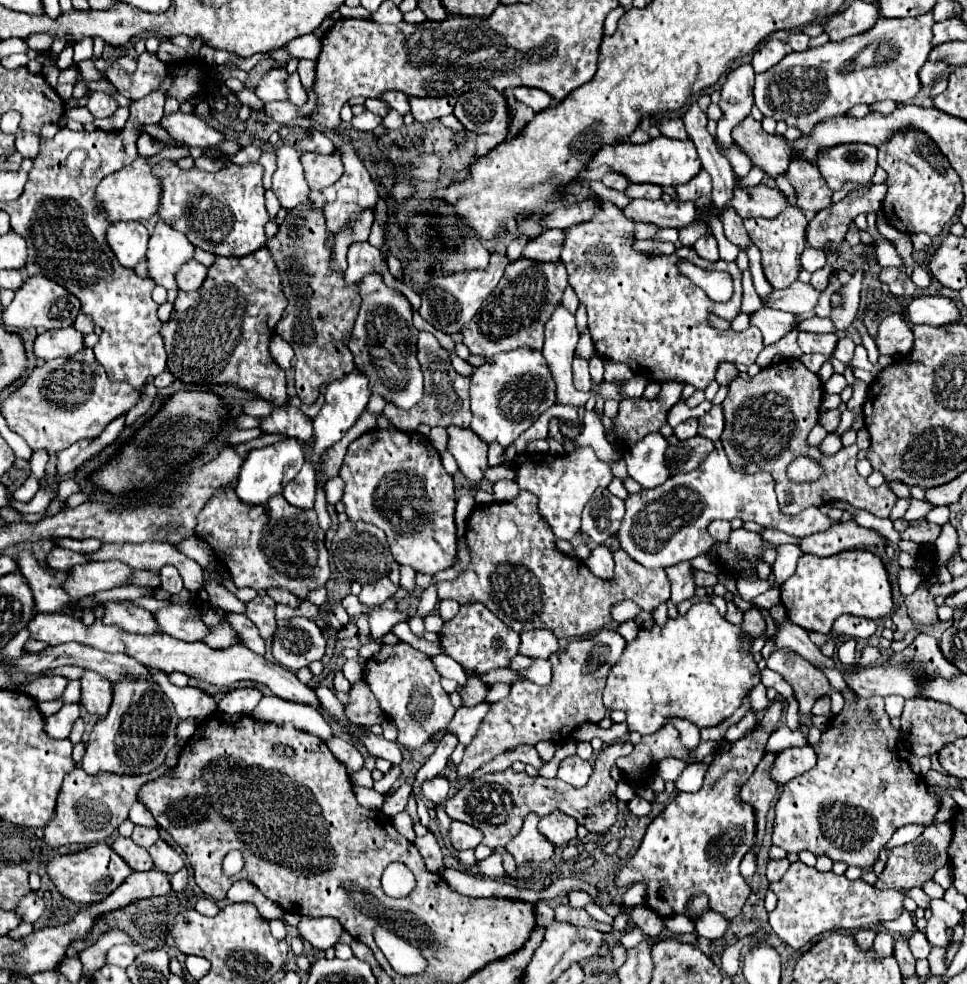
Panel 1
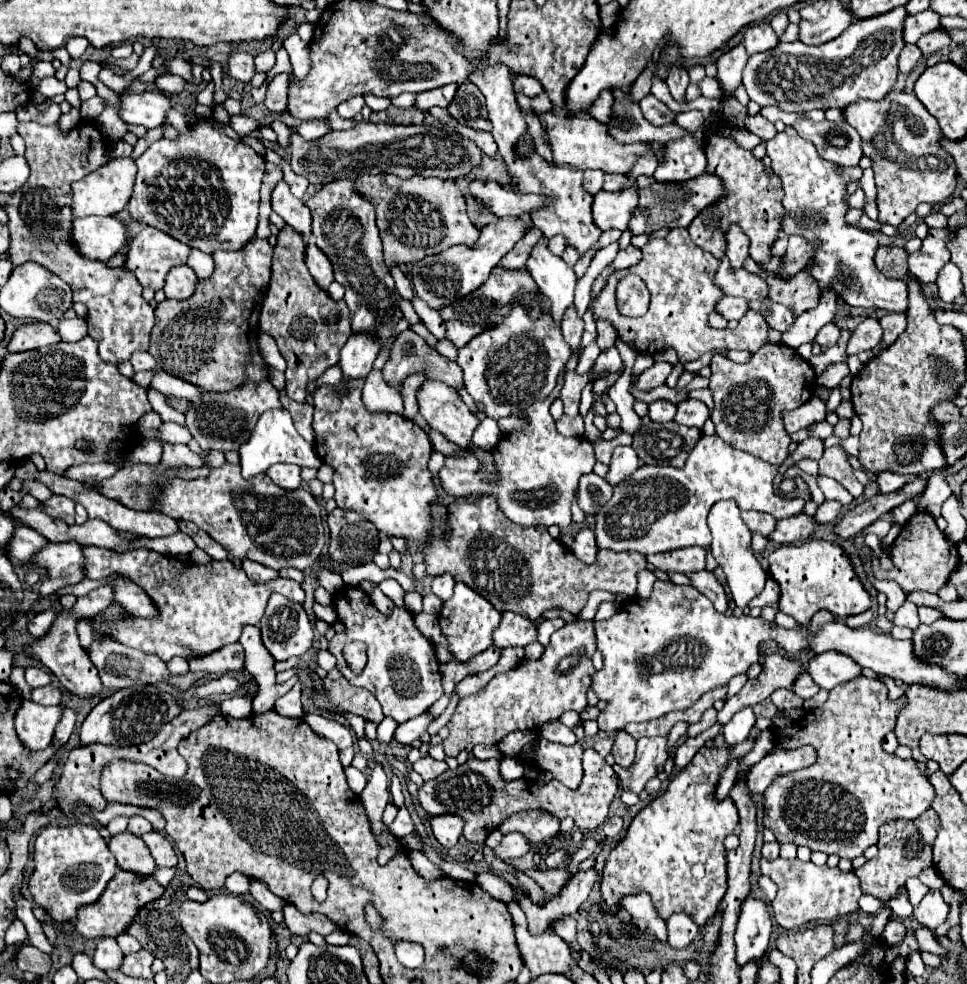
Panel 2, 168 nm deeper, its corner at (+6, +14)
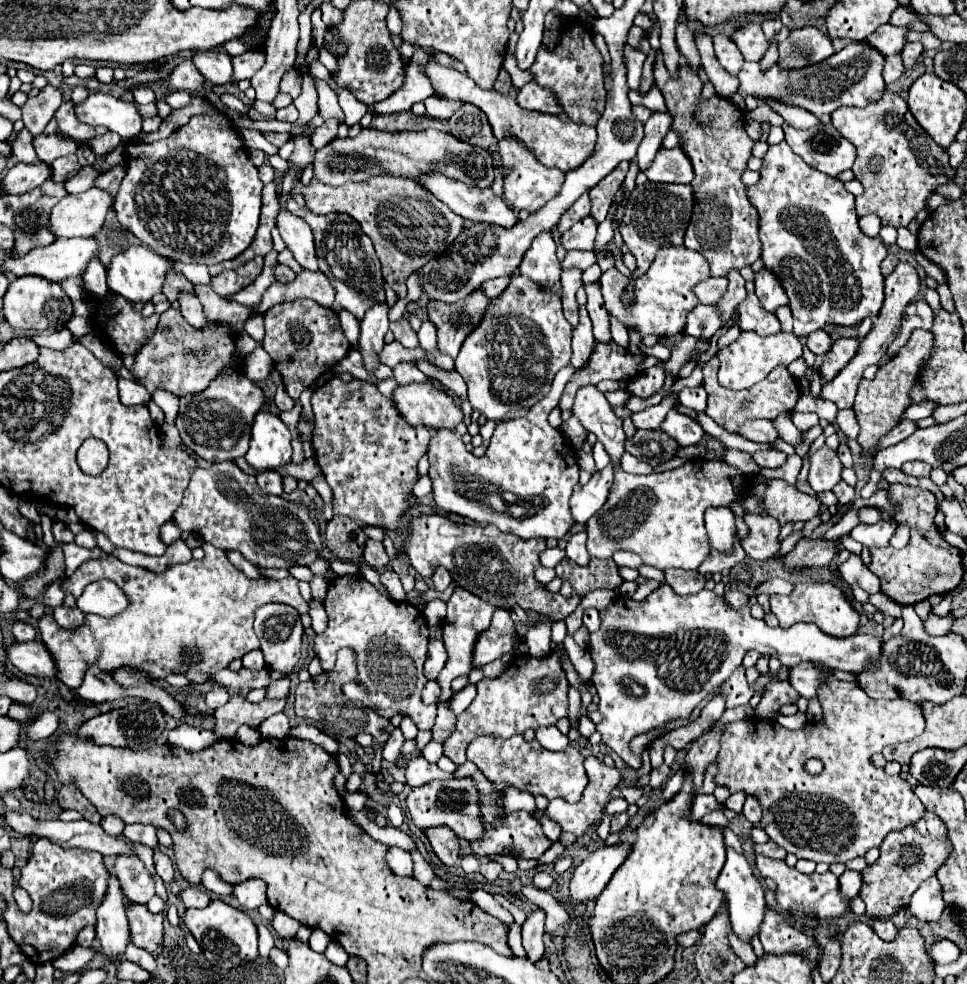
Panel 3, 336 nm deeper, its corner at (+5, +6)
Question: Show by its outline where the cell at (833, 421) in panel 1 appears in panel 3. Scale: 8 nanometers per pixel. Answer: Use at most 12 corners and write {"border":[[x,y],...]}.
{"border":[[771,420],[743,422],[737,434],[751,442],[777,440]]}

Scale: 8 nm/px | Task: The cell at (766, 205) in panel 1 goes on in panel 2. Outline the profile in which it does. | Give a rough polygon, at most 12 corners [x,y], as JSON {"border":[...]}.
{"border":[[704,174],[640,190],[632,234],[688,228],[726,196],[722,180]]}

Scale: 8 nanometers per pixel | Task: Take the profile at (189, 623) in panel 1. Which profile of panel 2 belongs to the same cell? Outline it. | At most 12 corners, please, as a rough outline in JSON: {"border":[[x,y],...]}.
{"border":[[112,582],[114,600],[134,616],[156,618],[158,606],[138,584]]}

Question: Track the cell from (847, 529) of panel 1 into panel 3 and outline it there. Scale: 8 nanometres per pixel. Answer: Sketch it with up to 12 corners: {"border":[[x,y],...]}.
{"border":[[745,512],[749,536],[741,540],[753,560],[773,558],[779,526],[771,516]]}

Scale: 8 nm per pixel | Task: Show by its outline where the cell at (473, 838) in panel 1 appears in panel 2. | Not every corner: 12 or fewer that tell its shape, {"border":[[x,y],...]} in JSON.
{"border":[[460,816],[432,818],[432,832],[444,848],[456,846],[464,830]]}

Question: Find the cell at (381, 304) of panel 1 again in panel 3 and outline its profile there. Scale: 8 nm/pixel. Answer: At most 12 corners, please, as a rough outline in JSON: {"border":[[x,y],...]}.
{"border":[[347,214],[315,216],[319,270],[337,290],[333,308],[357,320],[385,300],[371,240]]}

